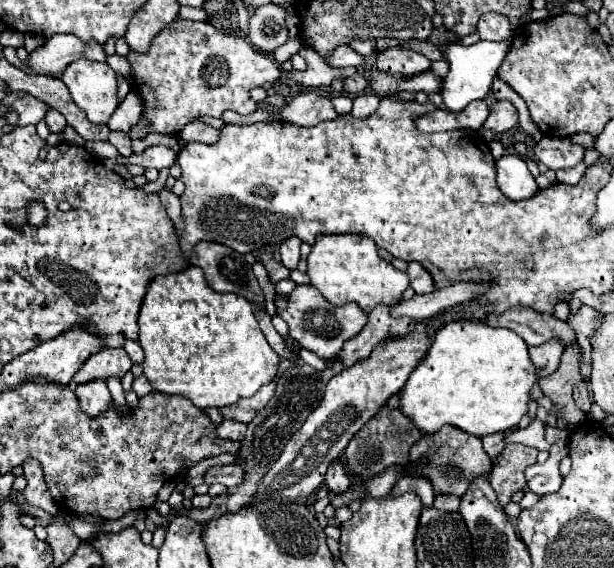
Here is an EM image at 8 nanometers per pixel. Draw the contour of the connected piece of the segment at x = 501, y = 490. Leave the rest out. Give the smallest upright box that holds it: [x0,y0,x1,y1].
[489,444,539,506]

